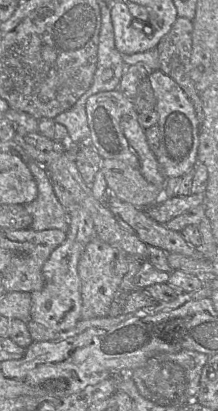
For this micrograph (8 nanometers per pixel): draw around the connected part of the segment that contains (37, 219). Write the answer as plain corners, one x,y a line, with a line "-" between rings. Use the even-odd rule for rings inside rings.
33,160
27,165
38,189
37,197
25,205
25,209
33,217
30,228
35,231
59,229
67,232
69,228
67,212
55,195
48,172

